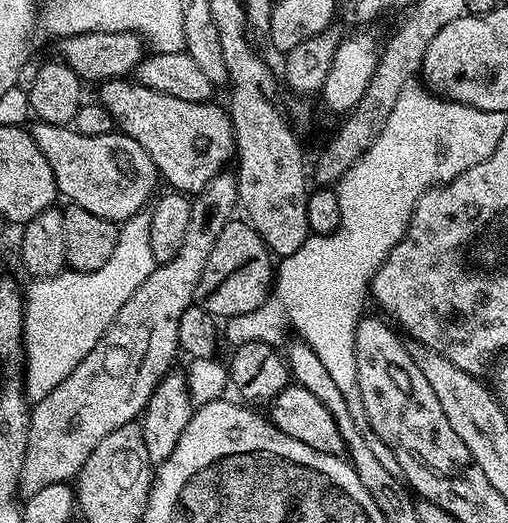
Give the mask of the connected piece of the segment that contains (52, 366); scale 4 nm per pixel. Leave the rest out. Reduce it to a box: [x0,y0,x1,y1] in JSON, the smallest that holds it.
[24,211,156,401]

